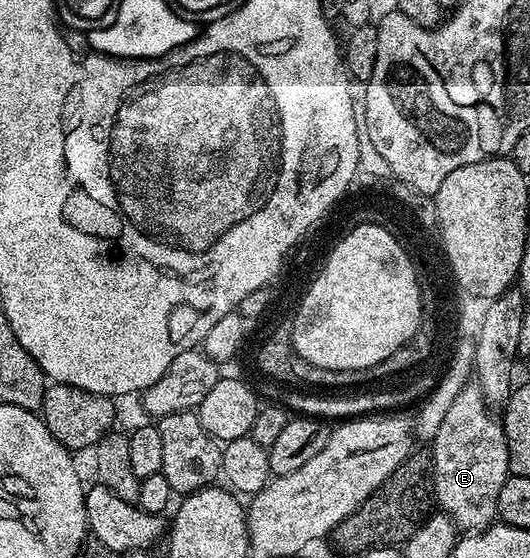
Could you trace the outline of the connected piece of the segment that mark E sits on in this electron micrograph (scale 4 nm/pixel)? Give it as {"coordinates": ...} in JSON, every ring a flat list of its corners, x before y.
{"coordinates":[[466,385,453,398,430,448,435,466,434,502,440,512,451,516,456,528,463,533,481,531,496,522,499,513,497,497,501,497,501,485,505,485,509,474,509,449,503,425,496,416,494,419,491,415,494,414,492,408,487,406,483,388,478,385]]}

